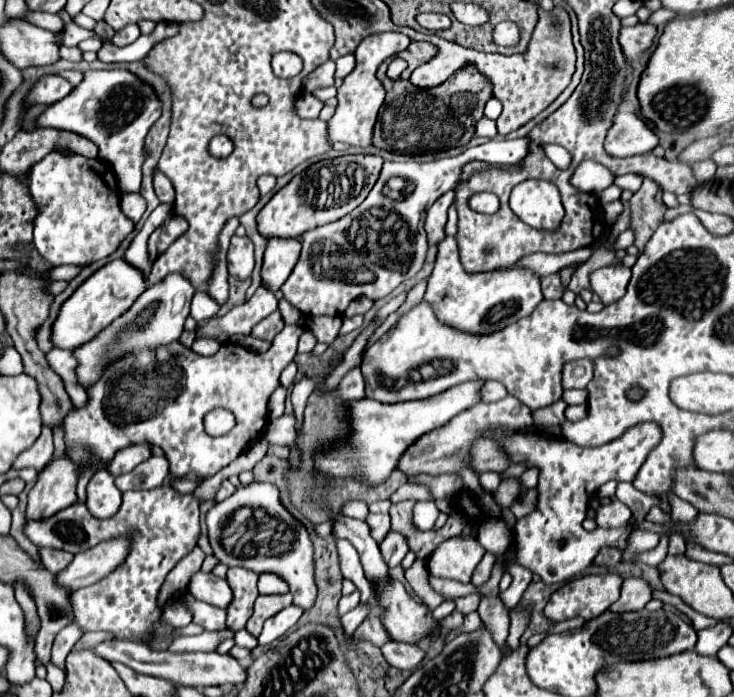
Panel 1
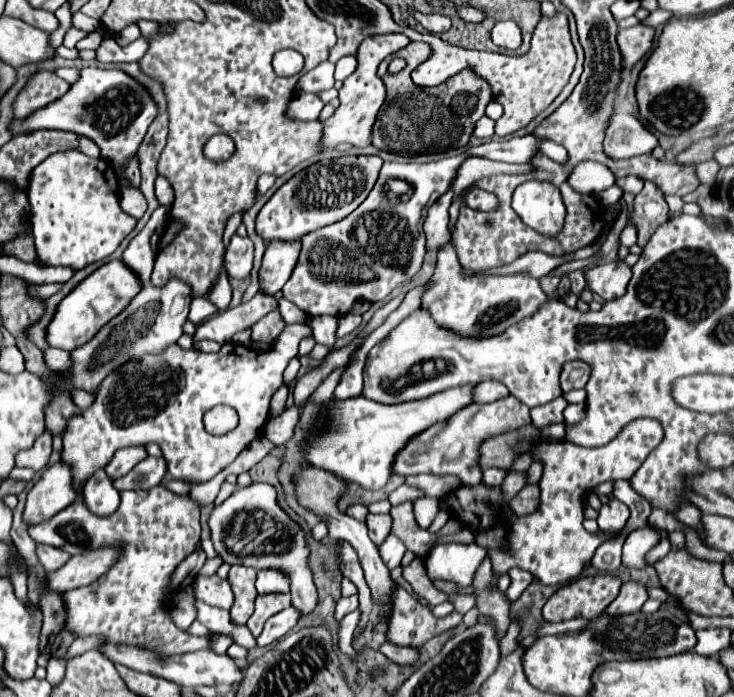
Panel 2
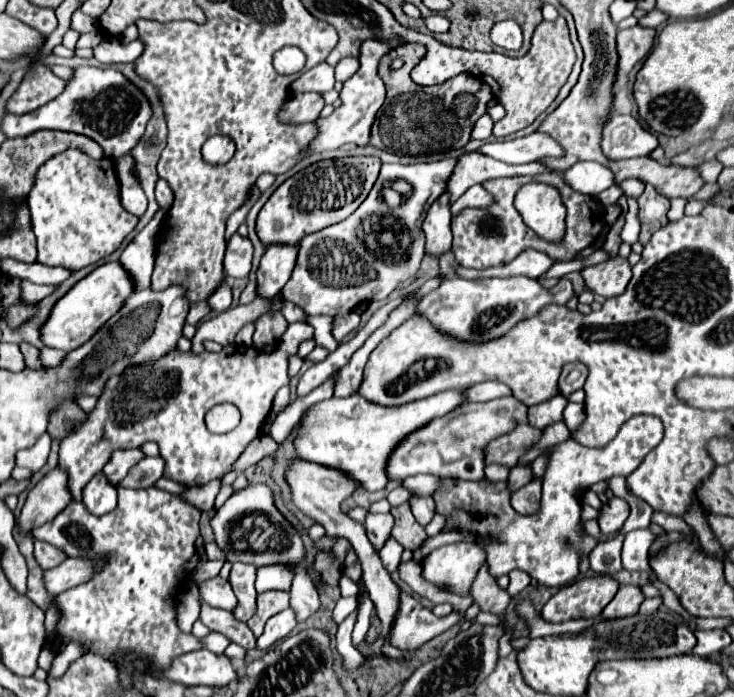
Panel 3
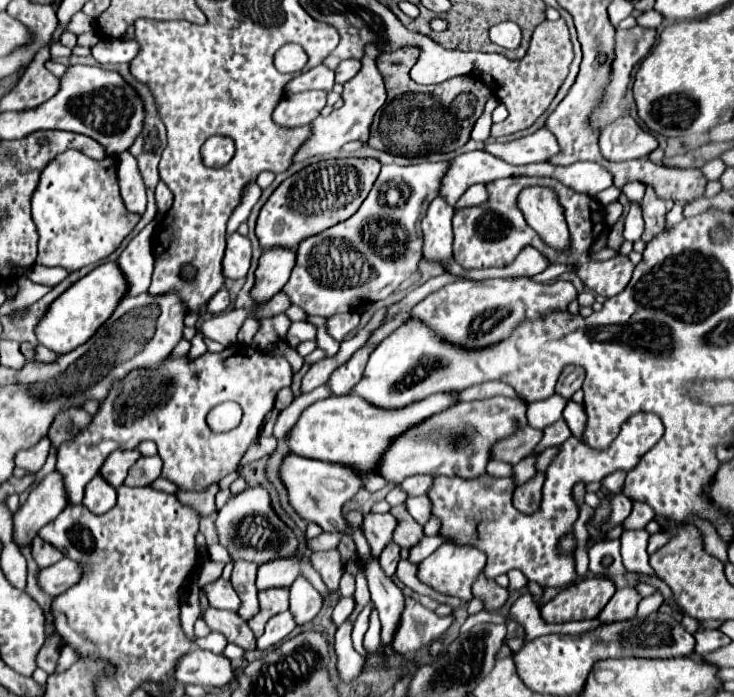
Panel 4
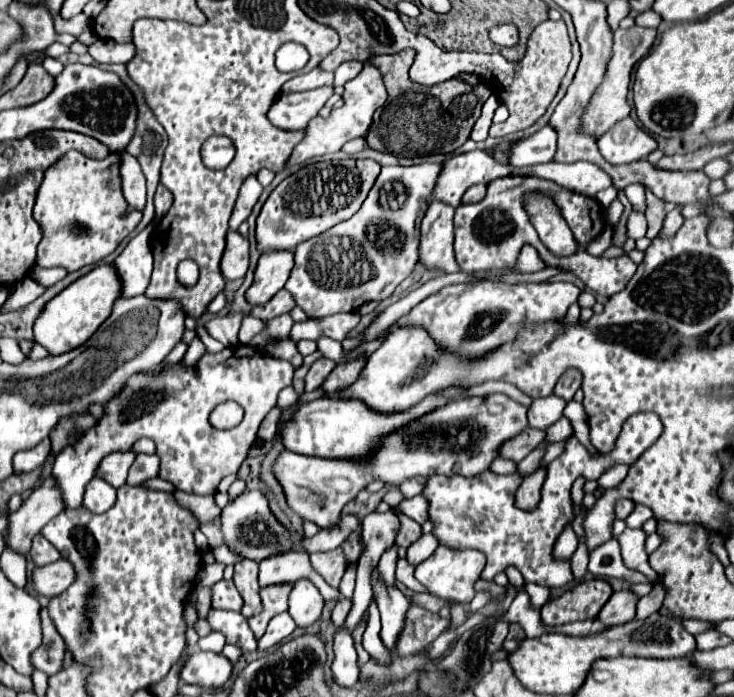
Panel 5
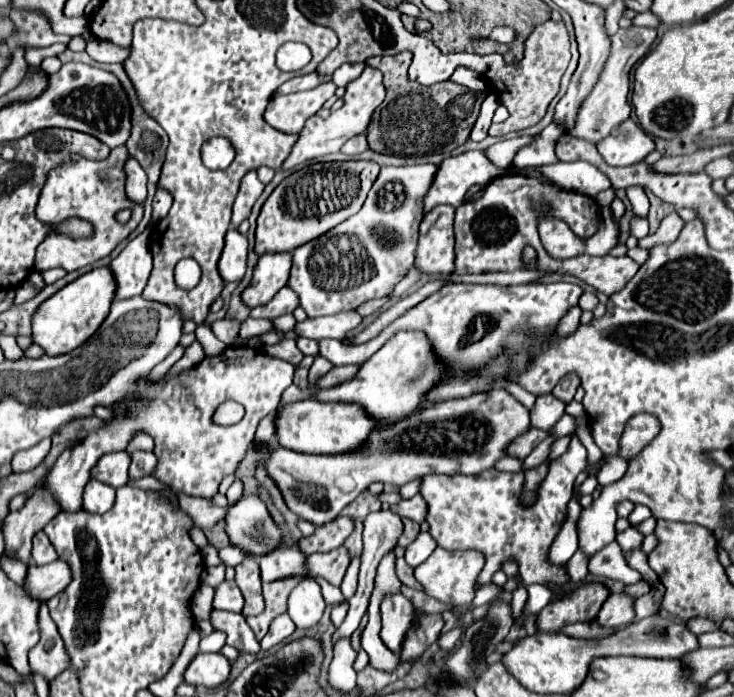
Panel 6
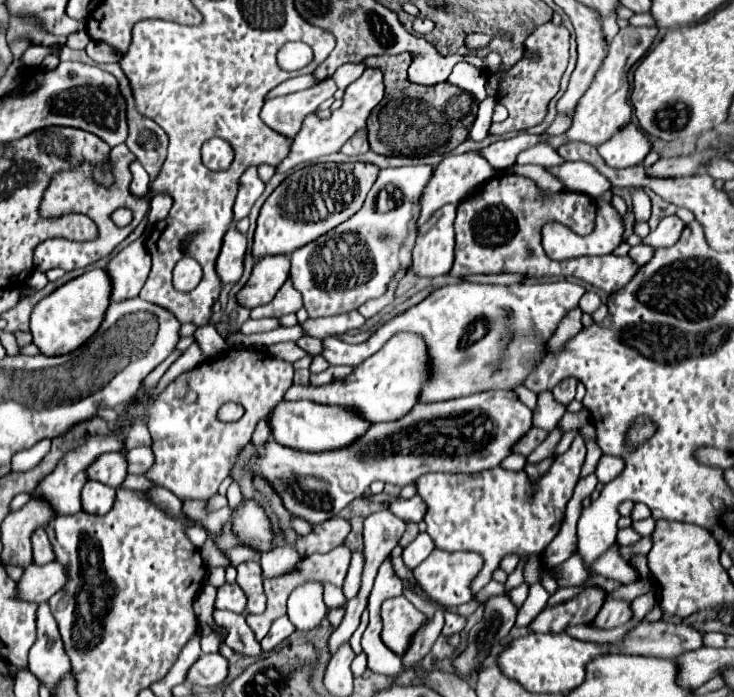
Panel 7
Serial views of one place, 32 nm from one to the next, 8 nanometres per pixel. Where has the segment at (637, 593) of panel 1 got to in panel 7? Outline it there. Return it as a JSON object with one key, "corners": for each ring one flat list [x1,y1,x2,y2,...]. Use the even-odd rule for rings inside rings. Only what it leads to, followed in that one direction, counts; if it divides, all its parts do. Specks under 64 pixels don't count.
{"corners":[[608,600,608,602,604,602,602,610,598,612,598,616,594,618,592,624,600,630,606,630,606,628,616,628,620,624,626,624,630,618,632,618,632,610,630,610,628,602]]}

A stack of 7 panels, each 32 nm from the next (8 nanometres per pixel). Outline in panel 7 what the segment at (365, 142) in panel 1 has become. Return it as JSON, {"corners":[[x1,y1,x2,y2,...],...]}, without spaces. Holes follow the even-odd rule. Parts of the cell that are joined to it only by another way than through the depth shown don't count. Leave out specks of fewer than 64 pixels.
{"corners":[[366,68,364,74,352,82,342,98,342,106,338,110,332,112,330,118,322,120,316,114,310,114,304,122,300,132,294,136,294,142,290,146,290,154,276,166,276,172,286,173,293,172,297,169,305,167,305,162,314,165,320,162,322,156,338,152,342,148,342,144,360,128,366,126,366,118,372,112,372,108,384,98,384,84,382,84,382,72,378,68]]}

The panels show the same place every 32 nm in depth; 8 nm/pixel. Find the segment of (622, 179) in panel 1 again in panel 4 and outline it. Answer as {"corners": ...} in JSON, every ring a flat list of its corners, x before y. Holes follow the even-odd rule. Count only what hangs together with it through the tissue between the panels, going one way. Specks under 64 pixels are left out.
{"corners":[[630,182,630,184,626,184,626,186,622,188,622,192,628,196,628,200,630,200,630,202,640,204,640,202,642,202,642,198,644,198,644,184]]}

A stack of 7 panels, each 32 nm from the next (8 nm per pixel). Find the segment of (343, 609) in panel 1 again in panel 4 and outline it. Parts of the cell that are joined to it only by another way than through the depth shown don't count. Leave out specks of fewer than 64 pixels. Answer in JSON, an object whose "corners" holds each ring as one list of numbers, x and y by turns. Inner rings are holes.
{"corners":[[342,597,339,599,332,613,332,620,336,626,340,626,347,620,348,616,352,613,354,606,355,602,353,597]]}

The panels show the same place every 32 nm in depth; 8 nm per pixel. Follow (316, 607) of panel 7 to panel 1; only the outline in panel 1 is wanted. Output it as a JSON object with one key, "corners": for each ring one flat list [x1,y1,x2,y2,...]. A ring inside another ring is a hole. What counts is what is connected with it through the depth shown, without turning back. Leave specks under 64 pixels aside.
{"corners":[[252,482,248,486,240,486,230,498,226,498,224,502,218,502,206,516,206,524,208,524,208,538,210,544,214,548,214,556,228,566,242,566,242,568,252,568,254,572,274,572,278,576,282,576,288,586,290,586,290,594,294,596,294,604,300,606,302,610,310,610,316,602,316,584,314,584,314,562,312,562,312,542,308,538,306,528,294,520,284,506,280,504,280,496,278,496,278,488,274,484,268,482],[240,508,250,508,252,510,252,518,246,520,244,524,240,524,234,514]]}

